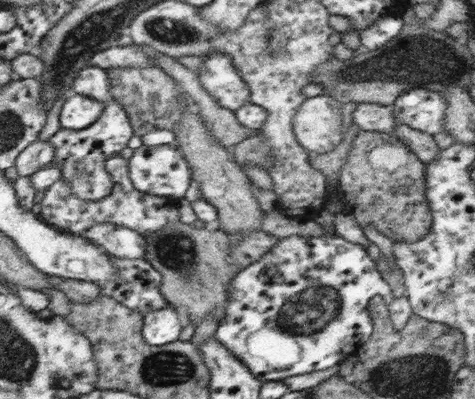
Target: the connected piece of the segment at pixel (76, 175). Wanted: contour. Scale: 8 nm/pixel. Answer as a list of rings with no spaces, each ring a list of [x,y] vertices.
[[[111,98],[103,117],[93,126],[86,130],[62,128],[52,137],[52,143],[58,148],[57,159],[53,163],[63,168],[63,179],[71,182],[71,188],[77,196],[86,200],[102,200],[113,193],[116,184],[107,169],[107,162],[121,155],[121,151],[129,147],[129,141],[135,136],[134,123],[127,107],[121,100]]]

